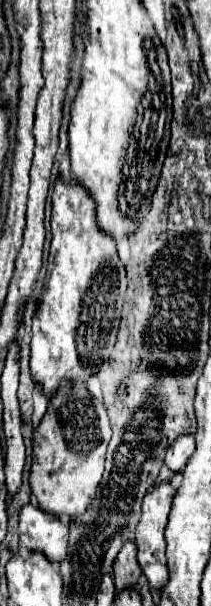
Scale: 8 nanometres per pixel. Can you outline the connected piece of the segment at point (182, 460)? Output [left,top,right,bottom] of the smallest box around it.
[164,434,195,473]

